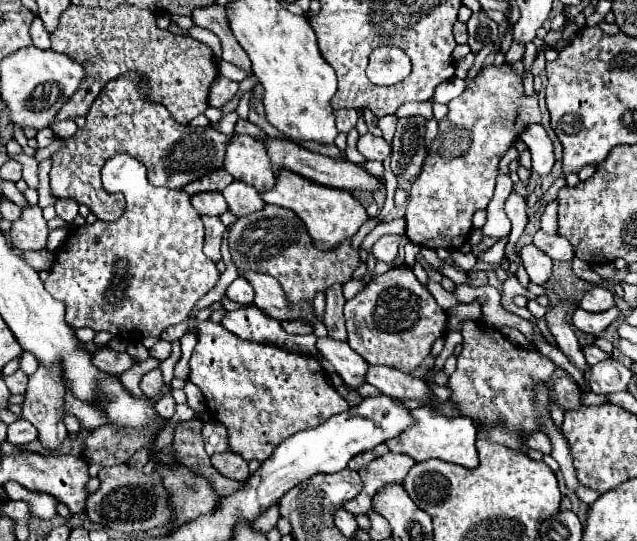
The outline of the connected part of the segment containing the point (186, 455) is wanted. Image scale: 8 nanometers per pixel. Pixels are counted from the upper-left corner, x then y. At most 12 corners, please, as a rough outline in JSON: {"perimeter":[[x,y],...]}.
{"perimeter":[[199,418],[173,432],[173,458],[221,494],[243,484],[221,476],[203,448]]}

